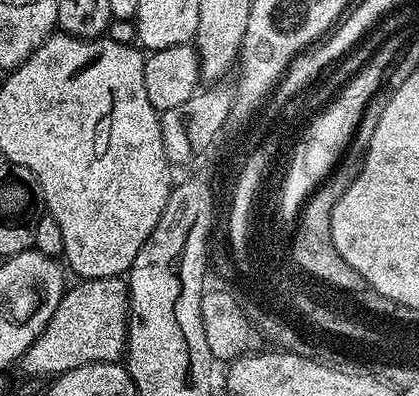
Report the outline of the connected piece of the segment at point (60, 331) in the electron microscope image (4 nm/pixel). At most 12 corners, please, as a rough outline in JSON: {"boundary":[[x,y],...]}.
{"boundary":[[121,277],[69,287],[20,357],[55,378],[116,362],[128,343]]}

